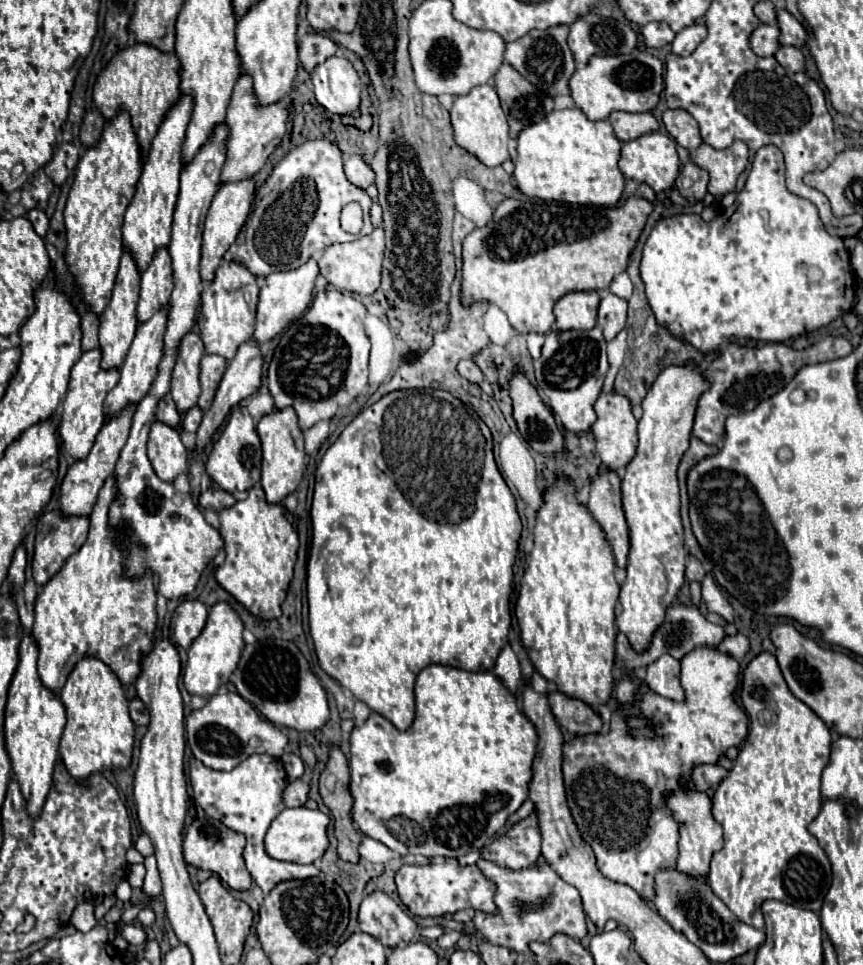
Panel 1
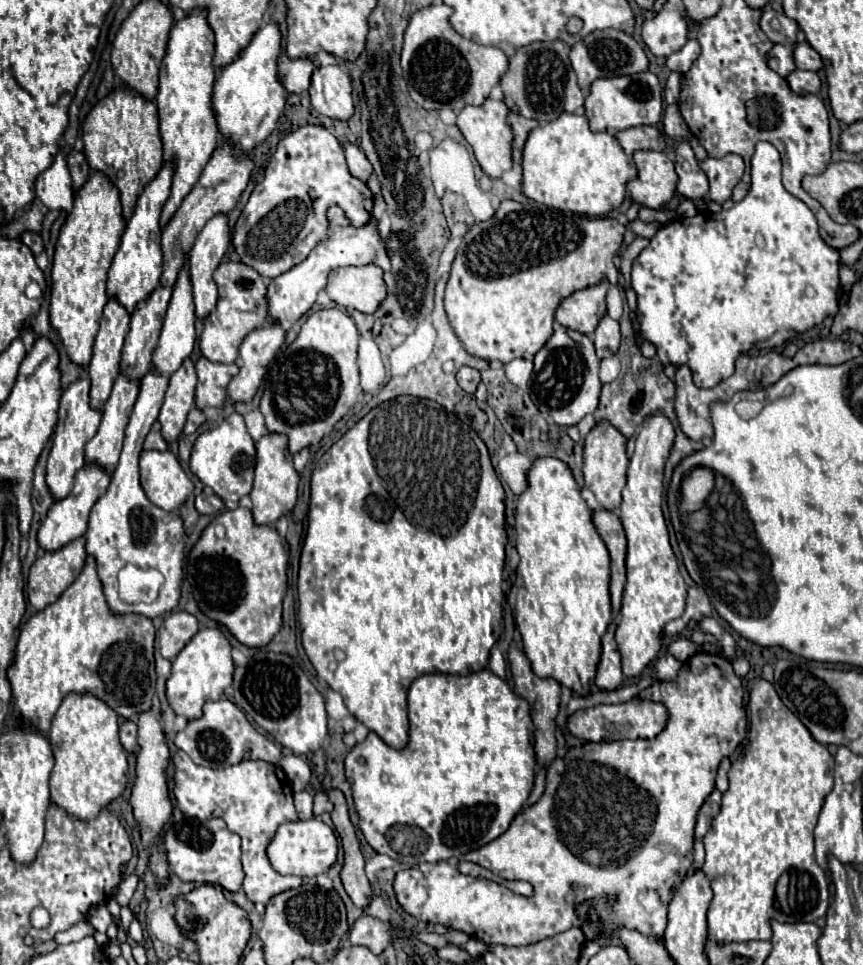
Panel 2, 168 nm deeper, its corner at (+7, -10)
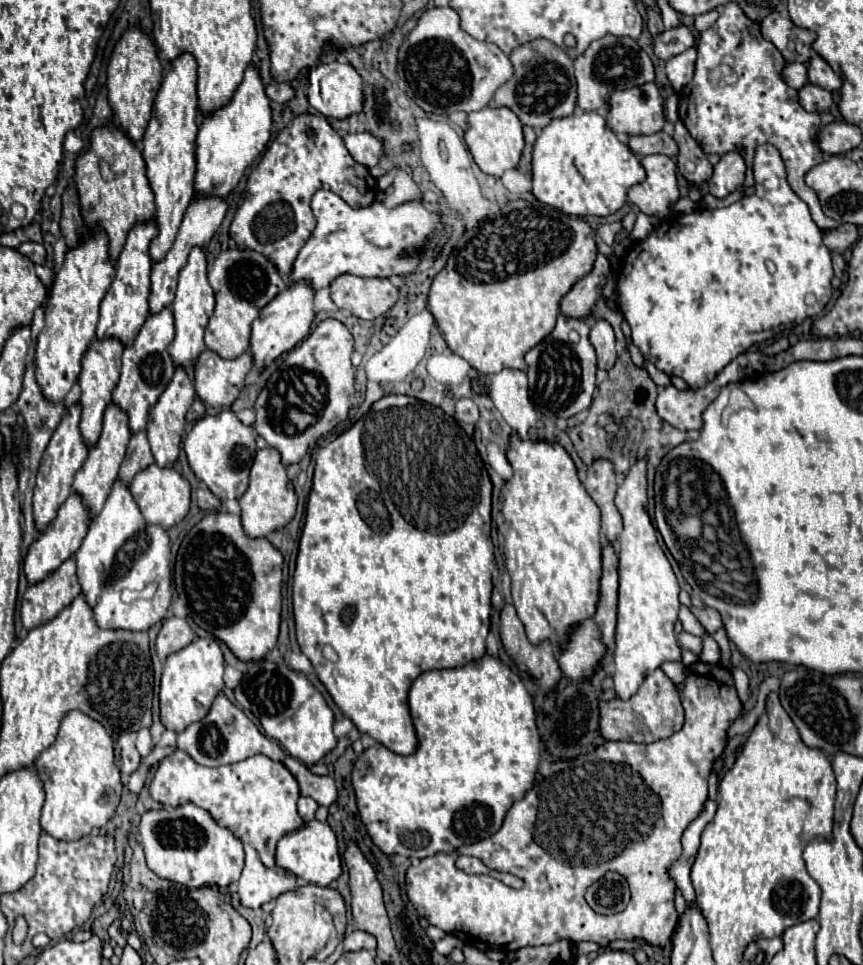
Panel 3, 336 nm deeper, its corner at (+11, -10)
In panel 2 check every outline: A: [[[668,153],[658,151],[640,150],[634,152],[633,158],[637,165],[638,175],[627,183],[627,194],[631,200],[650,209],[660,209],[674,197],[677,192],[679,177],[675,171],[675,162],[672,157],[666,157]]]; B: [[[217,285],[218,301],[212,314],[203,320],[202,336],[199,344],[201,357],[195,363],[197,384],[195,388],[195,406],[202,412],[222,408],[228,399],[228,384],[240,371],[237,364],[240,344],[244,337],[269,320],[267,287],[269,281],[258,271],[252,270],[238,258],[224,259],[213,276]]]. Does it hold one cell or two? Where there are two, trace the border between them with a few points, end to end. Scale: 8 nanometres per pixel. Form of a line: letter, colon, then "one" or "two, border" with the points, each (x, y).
A: one
B: two, border (202, 356), (212, 361), (236, 362)

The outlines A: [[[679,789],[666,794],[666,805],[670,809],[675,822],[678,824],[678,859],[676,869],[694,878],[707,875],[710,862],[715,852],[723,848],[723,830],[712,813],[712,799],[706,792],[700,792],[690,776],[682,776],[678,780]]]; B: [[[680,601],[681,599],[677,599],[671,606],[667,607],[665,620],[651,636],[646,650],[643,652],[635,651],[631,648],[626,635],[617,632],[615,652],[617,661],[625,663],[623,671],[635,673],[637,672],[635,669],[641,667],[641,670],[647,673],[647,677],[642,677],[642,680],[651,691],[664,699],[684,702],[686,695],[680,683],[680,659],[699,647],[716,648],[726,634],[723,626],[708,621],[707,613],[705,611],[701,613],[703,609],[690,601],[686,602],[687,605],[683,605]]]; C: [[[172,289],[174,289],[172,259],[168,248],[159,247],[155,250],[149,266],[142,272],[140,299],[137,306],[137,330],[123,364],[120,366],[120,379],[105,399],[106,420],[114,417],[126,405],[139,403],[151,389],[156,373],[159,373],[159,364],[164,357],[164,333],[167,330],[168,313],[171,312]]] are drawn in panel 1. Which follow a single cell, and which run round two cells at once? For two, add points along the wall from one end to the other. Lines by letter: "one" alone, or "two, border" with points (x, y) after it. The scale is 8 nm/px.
A: one
B: two, border (678, 661), (670, 654), (663, 654), (651, 661), (643, 669)
C: two, border (169, 304), (163, 304), (146, 320), (138, 322)

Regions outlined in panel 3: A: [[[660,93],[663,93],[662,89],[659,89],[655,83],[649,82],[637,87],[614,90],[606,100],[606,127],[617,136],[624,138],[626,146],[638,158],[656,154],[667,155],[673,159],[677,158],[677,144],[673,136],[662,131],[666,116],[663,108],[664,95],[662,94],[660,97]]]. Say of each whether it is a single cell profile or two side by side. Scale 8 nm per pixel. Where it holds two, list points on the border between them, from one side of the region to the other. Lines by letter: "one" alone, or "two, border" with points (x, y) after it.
A: two, border (661, 130), (651, 134), (635, 134), (623, 137)

